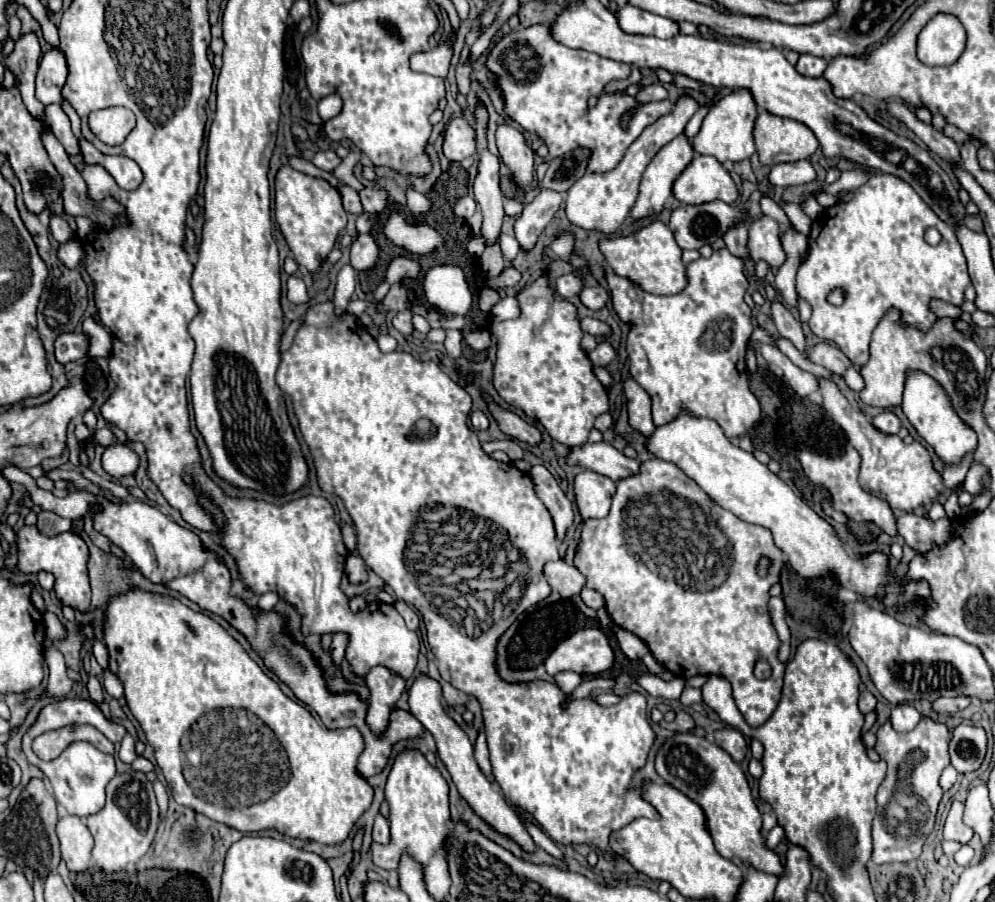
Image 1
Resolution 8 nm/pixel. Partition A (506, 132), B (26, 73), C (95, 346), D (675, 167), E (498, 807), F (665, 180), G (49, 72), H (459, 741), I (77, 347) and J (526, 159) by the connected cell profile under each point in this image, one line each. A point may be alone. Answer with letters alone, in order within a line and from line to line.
A J
B
C
D F
E H
G
I

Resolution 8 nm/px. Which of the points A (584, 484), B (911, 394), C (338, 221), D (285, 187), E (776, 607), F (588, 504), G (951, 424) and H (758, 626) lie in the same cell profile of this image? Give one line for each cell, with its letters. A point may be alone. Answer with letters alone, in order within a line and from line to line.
A F
B G
C D
E
H

